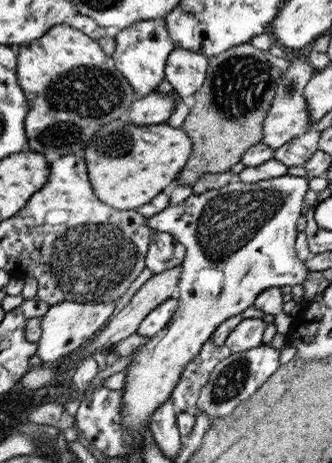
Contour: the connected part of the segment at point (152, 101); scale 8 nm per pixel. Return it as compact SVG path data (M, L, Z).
M153 92L132 104L128 120L136 126L168 123L175 111L174 96Z

